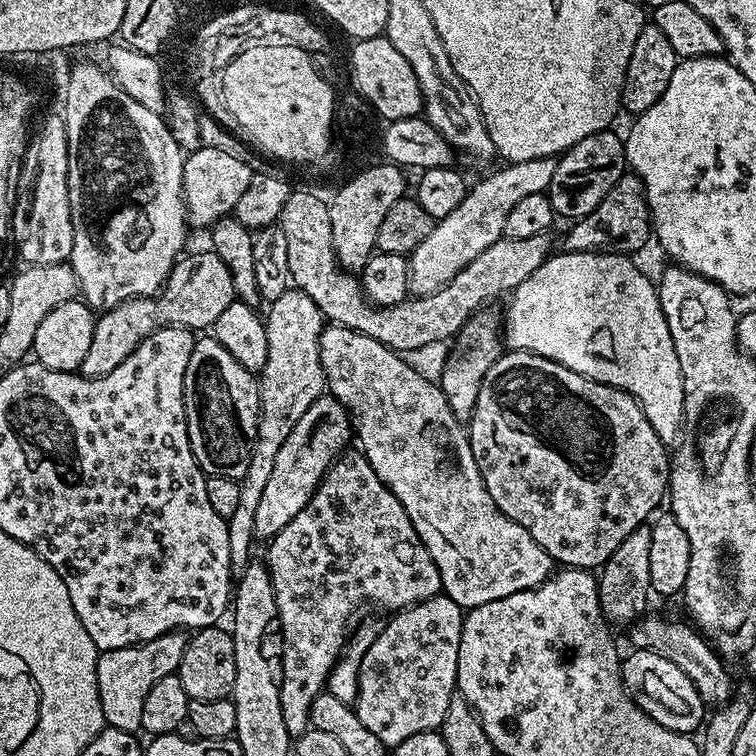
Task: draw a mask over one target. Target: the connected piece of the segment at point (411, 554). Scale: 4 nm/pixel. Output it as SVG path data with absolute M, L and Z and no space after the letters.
M359 450L345 451L328 467L323 482L316 487L316 492L310 498L310 502L306 502L306 506L302 510L298 510L298 514L294 514L292 521L279 534L272 537L267 548L268 557L266 557L266 563L268 572L272 576L272 585L276 591L278 629L280 628L281 634L284 635L284 665L281 668L279 665L278 668L278 683L280 685L280 697L282 698L282 718L286 721L286 730L292 738L295 738L307 732L312 723L310 712L314 702L319 698L321 692L325 691L327 684L324 683L327 682L328 675L331 674L332 667L335 666L336 659L339 658L340 651L344 648L344 635L348 632L348 619L364 603L373 604L376 608L385 608L388 614L395 614L401 608L409 608L412 604L426 602L430 598L441 595L440 575L438 574L438 566L430 558L424 543L420 541L420 536L414 530L402 502L398 502L398 498L384 485L382 478L378 478L378 474L374 474L374 466L370 466L370 462L364 457L364 453Z

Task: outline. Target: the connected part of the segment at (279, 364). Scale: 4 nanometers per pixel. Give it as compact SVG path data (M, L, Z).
M290 290L282 294L282 298L271 301L267 305L268 316L263 317L266 330L266 366L258 373L260 386L260 417L256 427L256 440L252 444L250 466L246 466L246 474L240 479L238 506L228 522L230 534L230 562L233 573L239 574L250 563L248 556L252 552L252 540L256 536L254 530L254 513L258 511L258 502L262 498L262 490L266 490L266 482L274 471L274 458L278 458L278 450L282 450L282 442L290 435L290 430L298 426L298 418L310 410L310 406L320 396L325 395L324 371L320 361L320 332L326 326L324 316L310 302L306 294Z

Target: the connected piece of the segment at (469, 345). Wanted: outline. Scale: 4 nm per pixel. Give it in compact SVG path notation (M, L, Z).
M488 311L475 312L462 326L451 345L452 357L445 362L444 369L438 375L440 389L446 394L446 402L450 402L450 410L454 410L462 422L472 419L482 378L486 378L486 370L490 370L492 363L502 355L502 320L499 315Z

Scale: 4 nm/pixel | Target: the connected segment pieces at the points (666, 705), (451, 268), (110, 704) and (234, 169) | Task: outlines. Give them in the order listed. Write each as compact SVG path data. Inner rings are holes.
M645 648L629 653L622 660L622 675L624 688L632 700L647 716L654 718L654 722L666 726L666 730L695 733L695 728L697 731L705 723L706 705L698 690L694 690L694 682L690 682L686 673L662 654Z
M536 154L533 160L520 160L517 164L508 164L497 172L489 174L485 180L473 183L468 189L466 198L444 220L433 227L426 242L418 246L407 257L408 287L415 295L425 296L450 282L454 274L465 268L486 246L494 246L504 236L506 218L510 210L521 198L539 192L547 193L554 178L556 160L548 154Z
M183 631L167 632L145 644L121 648L118 652L101 652L96 658L98 674L98 698L102 702L102 714L107 727L133 734L141 731L142 702L150 694L150 686L158 678L173 675L182 662L182 654L188 645L188 636Z
M203 146L189 151L184 158L182 174L187 223L193 229L208 230L216 221L231 217L238 206L238 198L242 198L246 186L250 186L253 175L251 166L238 162L234 154Z

